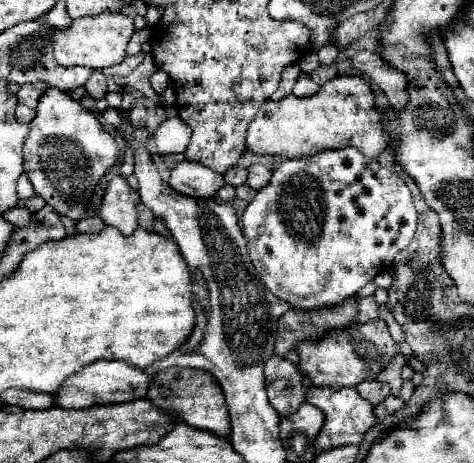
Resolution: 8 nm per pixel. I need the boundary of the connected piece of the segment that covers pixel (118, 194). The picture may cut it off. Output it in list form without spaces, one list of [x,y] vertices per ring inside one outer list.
[[[114,176],[104,190],[102,202],[98,204],[98,216],[106,226],[118,228],[122,234],[132,234],[138,226],[136,204],[140,196],[138,192],[130,190],[126,178]]]

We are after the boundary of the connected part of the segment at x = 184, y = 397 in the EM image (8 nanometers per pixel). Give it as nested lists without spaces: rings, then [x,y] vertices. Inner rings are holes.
[[[166,368],[152,376],[150,386],[148,386],[148,400],[154,402],[156,406],[164,410],[172,410],[182,422],[188,422],[190,426],[210,430],[220,436],[230,436],[230,416],[226,410],[224,402],[224,392],[214,376],[202,370],[192,370],[192,368]]]

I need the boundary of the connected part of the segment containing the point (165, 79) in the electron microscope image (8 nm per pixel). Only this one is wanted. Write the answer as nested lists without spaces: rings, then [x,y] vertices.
[[[156,70],[156,72],[150,76],[150,82],[152,82],[152,88],[154,88],[154,92],[156,92],[158,96],[162,96],[168,86],[172,86],[170,76],[168,76],[166,72],[162,72],[162,70]]]

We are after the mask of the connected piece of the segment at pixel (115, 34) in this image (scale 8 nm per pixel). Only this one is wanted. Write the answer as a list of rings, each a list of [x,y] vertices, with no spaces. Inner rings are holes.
[[[122,12],[96,18],[74,20],[66,30],[54,30],[54,58],[60,66],[86,66],[92,70],[102,70],[114,64],[120,64],[126,58],[128,42],[134,34],[134,20]]]

